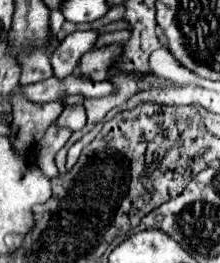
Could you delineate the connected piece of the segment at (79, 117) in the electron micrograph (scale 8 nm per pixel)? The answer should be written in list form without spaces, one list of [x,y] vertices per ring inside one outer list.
[[[73,106],[73,108],[65,108],[61,112],[61,116],[55,122],[59,128],[69,128],[71,132],[81,130],[85,126],[85,110],[83,106]]]

